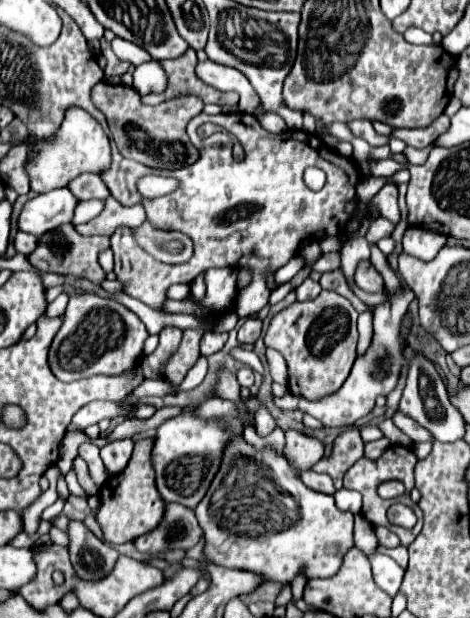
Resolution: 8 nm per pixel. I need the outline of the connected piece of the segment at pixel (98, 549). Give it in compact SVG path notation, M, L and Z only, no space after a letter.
M70 520L68 524L68 552L74 570L84 580L104 578L120 556L110 544L98 540L80 520Z

